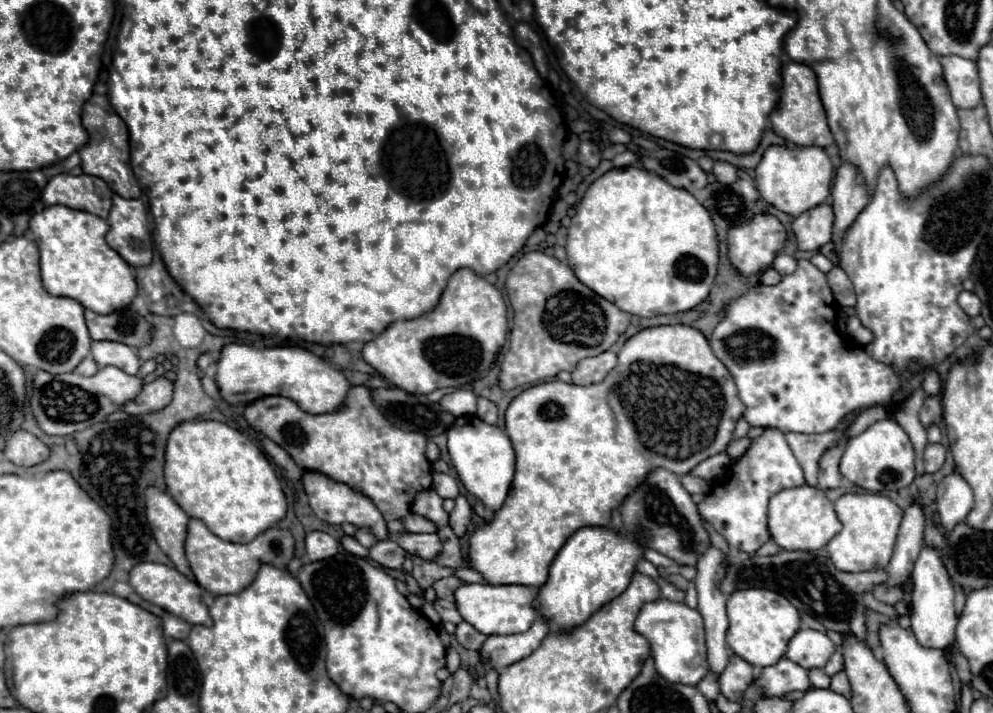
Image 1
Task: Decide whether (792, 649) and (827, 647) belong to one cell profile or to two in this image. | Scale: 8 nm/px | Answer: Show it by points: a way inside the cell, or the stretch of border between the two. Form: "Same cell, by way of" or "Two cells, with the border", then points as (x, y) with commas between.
Same cell, by way of (807, 636)

